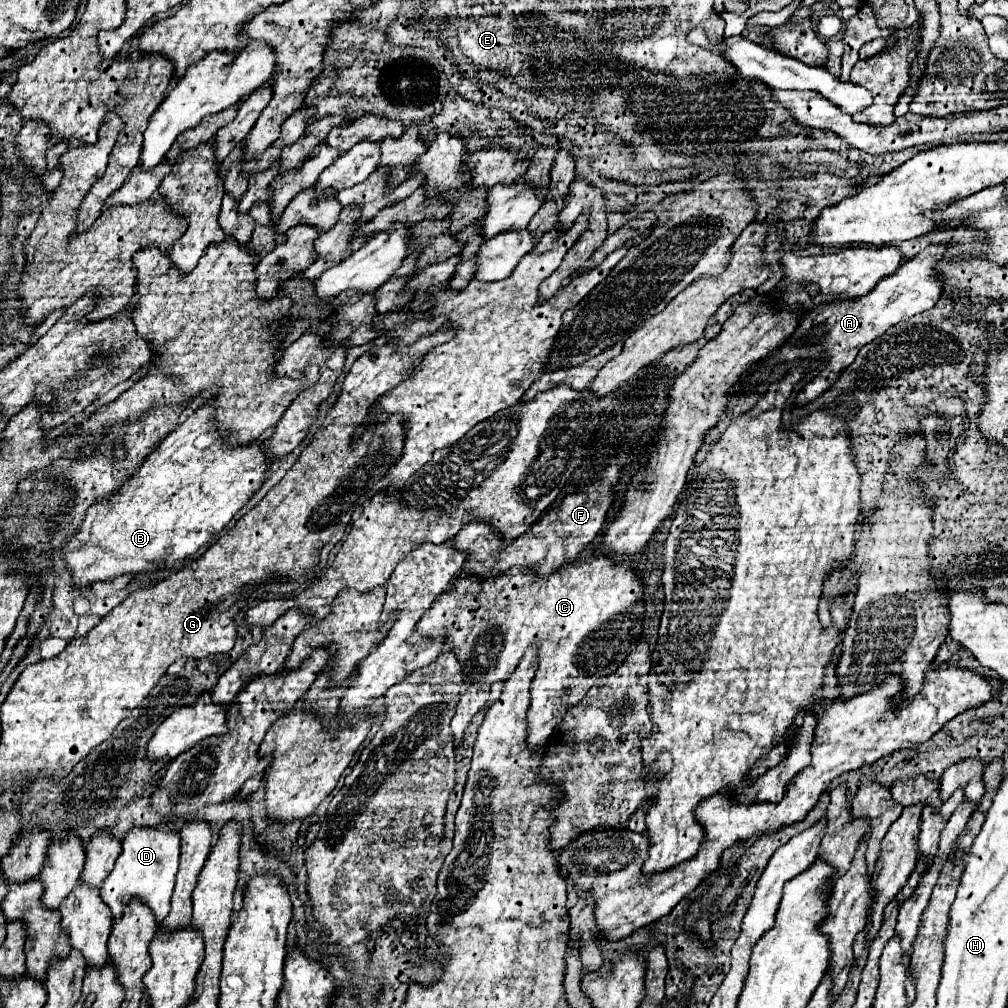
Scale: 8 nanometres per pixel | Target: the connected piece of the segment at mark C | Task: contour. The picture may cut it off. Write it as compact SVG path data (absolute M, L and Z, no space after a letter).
M596 558L596 560L588 560L588 562L580 562L580 564L564 564L560 566L554 574L546 576L546 578L534 578L528 570L522 570L522 568L512 568L508 570L506 574L502 574L500 578L494 578L494 580L482 580L482 582L470 582L470 588L466 594L460 596L458 604L454 610L450 612L444 612L444 620L442 620L442 612L434 618L436 626L426 626L426 616L418 622L416 626L416 632L420 632L422 636L428 634L428 638L440 638L442 632L444 632L444 646L446 650L452 650L458 658L458 662L462 664L464 668L464 682L468 686L478 686L478 688L490 688L494 682L504 682L508 680L508 676L516 670L522 654L526 652L526 648L534 646L536 652L538 652L538 658L540 658L540 664L538 664L538 672L532 680L532 688L530 688L530 708L526 712L526 722L528 722L528 738L526 738L526 744L528 744L528 750L530 752L540 752L546 744L546 740L552 736L552 732L556 730L556 726L560 724L560 720L564 718L564 714L568 712L568 708L576 706L576 702L582 700L582 696L594 686L594 682L606 672L606 670L612 670L616 672L616 668L624 662L624 658L632 652L632 648L638 644L640 636L642 636L642 620L644 620L644 598L642 598L642 582L638 580L638 576L634 574L632 566L628 560L624 560L622 564L614 564L612 560L608 558Z

